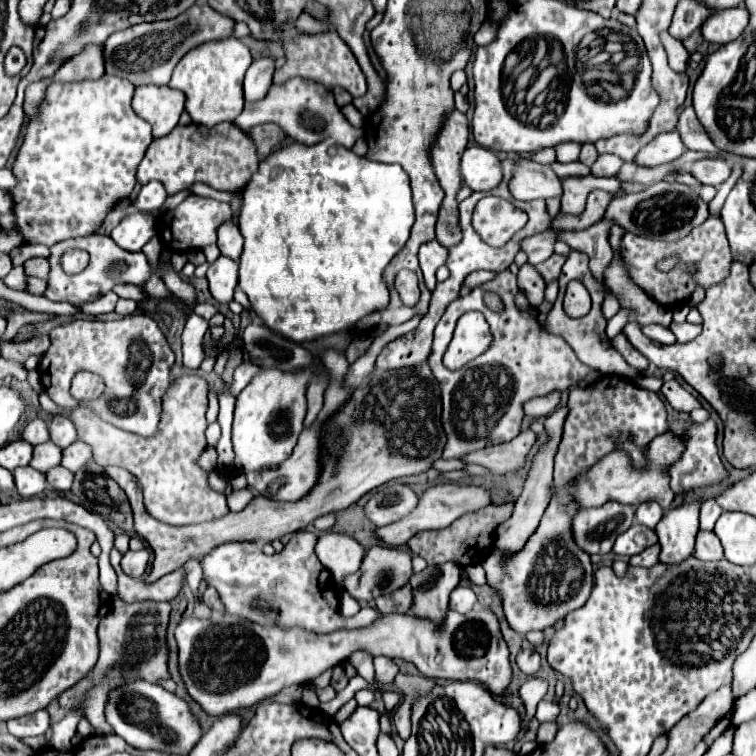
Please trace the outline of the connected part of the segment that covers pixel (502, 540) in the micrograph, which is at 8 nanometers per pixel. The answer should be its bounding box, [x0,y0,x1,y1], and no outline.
[494,406,568,556]

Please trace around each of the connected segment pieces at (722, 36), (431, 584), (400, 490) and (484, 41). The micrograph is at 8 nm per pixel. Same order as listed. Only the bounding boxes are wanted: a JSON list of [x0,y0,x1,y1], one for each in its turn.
[[702,8,748,44],[412,562,460,624],[364,482,418,526],[473,22,498,46]]

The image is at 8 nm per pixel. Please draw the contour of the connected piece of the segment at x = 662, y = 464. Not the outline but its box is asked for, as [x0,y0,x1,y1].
[570,434,686,508]

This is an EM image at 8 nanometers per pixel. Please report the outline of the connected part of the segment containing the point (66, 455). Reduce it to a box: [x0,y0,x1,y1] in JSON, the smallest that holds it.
[62,440,92,472]

